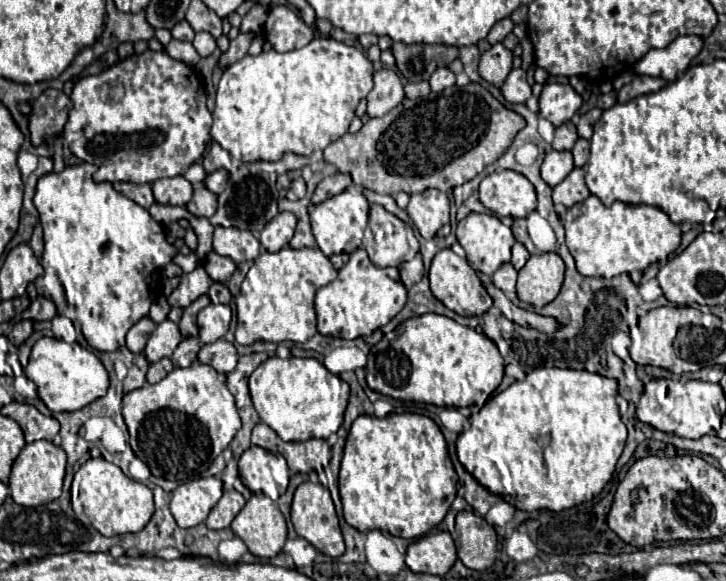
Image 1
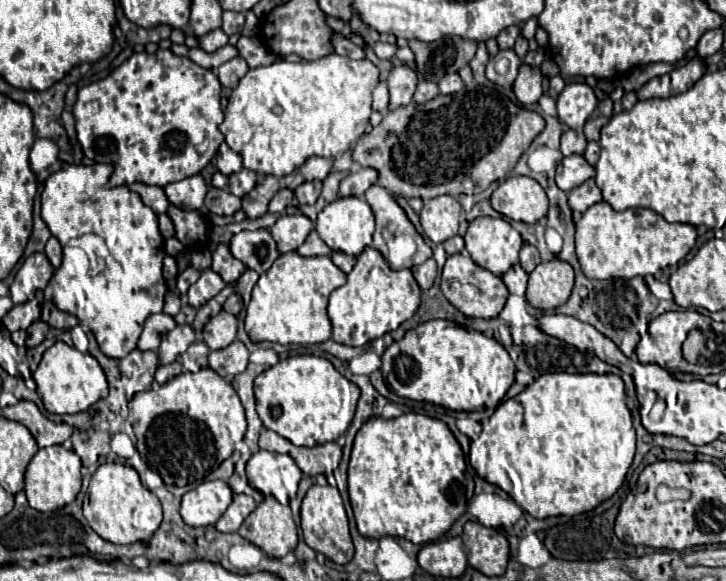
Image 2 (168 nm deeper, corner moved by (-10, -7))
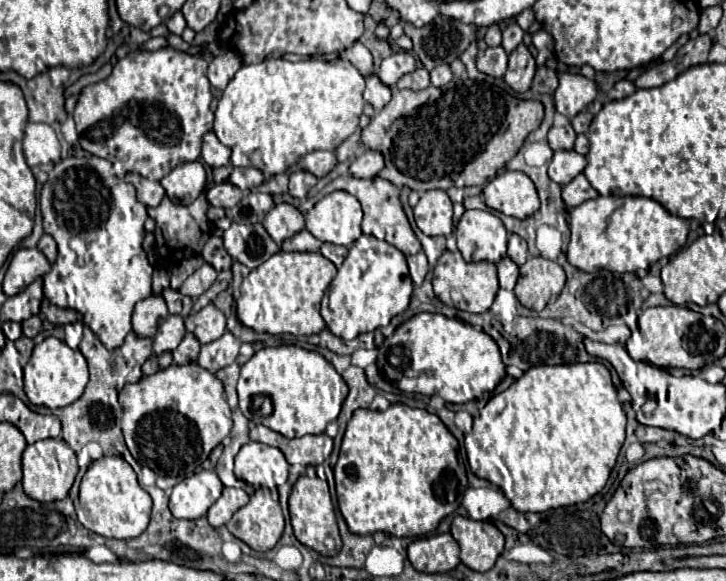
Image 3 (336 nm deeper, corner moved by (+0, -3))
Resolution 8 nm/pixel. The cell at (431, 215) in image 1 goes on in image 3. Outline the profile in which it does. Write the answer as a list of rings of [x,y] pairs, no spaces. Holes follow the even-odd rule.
[[[426,191],[414,207],[414,219],[424,235],[450,235],[452,233],[452,201],[446,191]]]

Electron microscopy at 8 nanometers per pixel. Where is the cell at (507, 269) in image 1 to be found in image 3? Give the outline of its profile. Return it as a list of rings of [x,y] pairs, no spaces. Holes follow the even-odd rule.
[[[504,257],[498,263],[498,279],[500,279],[500,287],[502,289],[512,291],[514,285],[516,285],[516,279],[518,279],[518,265],[512,259]]]

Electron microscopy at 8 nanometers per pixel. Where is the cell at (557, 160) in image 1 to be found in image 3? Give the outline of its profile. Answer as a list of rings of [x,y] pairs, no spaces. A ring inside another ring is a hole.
[[[574,149],[570,151],[556,151],[550,165],[548,165],[548,175],[552,181],[556,181],[558,185],[566,185],[570,183],[578,173],[584,171],[586,167],[586,157],[576,153]]]

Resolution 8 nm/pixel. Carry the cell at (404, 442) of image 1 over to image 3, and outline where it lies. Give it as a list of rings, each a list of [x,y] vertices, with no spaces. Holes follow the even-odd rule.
[[[394,403],[386,411],[360,409],[348,421],[338,463],[334,467],[336,497],[340,513],[348,529],[356,535],[372,535],[376,531],[396,537],[422,537],[432,533],[438,523],[454,513],[468,487],[466,469],[458,461],[458,441],[446,429],[438,415],[426,409],[414,409],[404,403]]]

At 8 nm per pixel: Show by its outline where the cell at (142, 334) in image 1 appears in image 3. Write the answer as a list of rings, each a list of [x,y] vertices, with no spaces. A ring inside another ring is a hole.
[[[150,295],[148,299],[142,299],[132,315],[132,329],[140,337],[154,337],[158,331],[160,321],[168,317],[166,301],[162,295]]]

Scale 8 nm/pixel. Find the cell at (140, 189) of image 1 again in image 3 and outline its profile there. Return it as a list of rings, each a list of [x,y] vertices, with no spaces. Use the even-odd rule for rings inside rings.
[[[126,175],[124,179],[136,187],[138,201],[144,203],[144,205],[148,205],[148,207],[156,207],[162,201],[164,193],[166,193],[164,187],[158,181],[144,179],[142,175]]]

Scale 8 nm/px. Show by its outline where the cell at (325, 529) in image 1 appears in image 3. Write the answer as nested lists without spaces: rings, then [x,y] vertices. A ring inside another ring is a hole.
[[[302,475],[290,493],[290,521],[294,527],[294,535],[296,539],[306,545],[308,549],[318,551],[320,555],[326,557],[334,557],[338,555],[342,541],[340,541],[340,533],[338,533],[338,525],[336,525],[336,517],[334,517],[334,505],[330,499],[330,491],[328,491],[328,483],[314,477],[310,479],[308,475]]]

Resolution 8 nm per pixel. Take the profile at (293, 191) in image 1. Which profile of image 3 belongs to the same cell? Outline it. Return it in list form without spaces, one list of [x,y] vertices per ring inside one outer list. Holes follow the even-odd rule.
[[[294,171],[290,173],[289,183],[288,183],[288,192],[291,196],[304,199],[307,196],[308,189],[312,189],[316,185],[316,177],[308,171]]]

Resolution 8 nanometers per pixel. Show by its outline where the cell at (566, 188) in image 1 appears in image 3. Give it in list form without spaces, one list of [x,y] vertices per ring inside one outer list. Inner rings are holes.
[[[580,173],[568,185],[562,187],[562,199],[568,207],[578,207],[580,203],[598,197],[598,191],[588,183],[588,179]]]

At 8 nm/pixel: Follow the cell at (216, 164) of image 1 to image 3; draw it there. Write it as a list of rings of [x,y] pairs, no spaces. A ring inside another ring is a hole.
[[[210,131],[202,137],[202,159],[210,167],[230,165],[230,149],[218,141],[214,131]]]

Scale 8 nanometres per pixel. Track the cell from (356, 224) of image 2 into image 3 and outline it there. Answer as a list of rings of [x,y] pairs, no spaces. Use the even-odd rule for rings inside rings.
[[[334,191],[322,197],[304,217],[306,229],[326,243],[348,247],[362,235],[362,207],[358,199],[346,191]]]

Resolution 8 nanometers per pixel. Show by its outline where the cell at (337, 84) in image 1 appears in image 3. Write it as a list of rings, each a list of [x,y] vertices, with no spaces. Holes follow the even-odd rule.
[[[266,59],[256,65],[244,65],[222,93],[216,107],[214,133],[222,145],[232,151],[234,167],[256,167],[266,175],[278,175],[296,165],[304,155],[328,149],[334,151],[344,139],[348,139],[358,129],[358,119],[364,109],[364,77],[358,69],[344,61],[286,61],[286,59]]]

